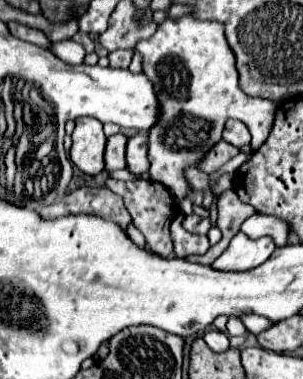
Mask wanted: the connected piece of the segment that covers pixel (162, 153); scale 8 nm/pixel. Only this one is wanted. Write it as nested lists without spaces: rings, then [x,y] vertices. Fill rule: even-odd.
[[[193,16],[165,18],[157,32],[137,42],[135,52],[143,56],[143,74],[157,86],[161,102],[161,122],[149,132],[149,174],[173,192],[177,200],[185,198],[189,186],[181,178],[185,166],[197,164],[203,152],[221,140],[221,130],[227,118],[243,122],[251,134],[251,148],[257,150],[267,140],[277,110],[275,102],[247,96],[239,88],[235,54],[227,44],[223,26],[213,20],[197,20]],[[203,138],[209,140],[203,140]]]

